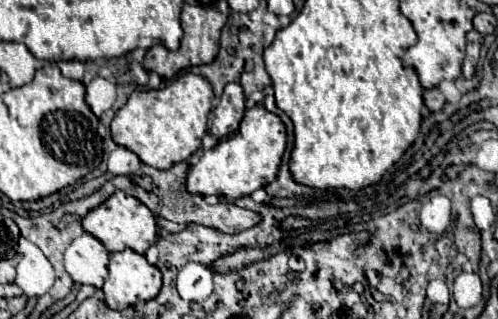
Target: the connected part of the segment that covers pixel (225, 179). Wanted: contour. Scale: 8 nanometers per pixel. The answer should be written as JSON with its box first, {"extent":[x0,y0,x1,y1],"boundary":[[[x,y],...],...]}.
{"extent":[188,105,286,197],"boundary":[[[262,105],[246,109],[246,115],[234,135],[220,141],[216,147],[202,153],[202,157],[188,171],[188,191],[198,195],[220,197],[244,197],[260,187],[272,183],[278,175],[282,155],[286,151],[286,125],[282,119]]]}

